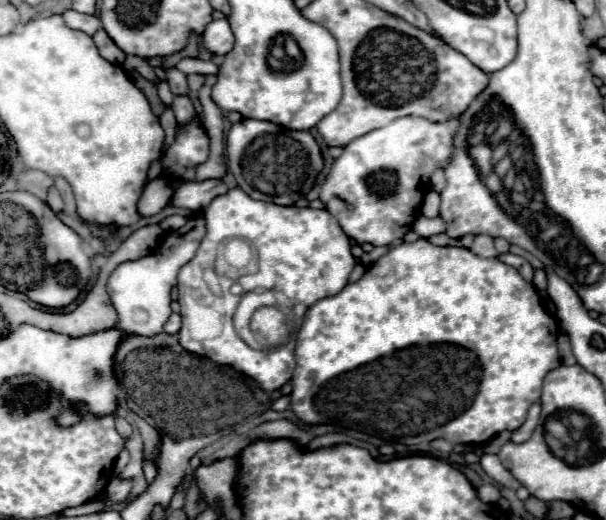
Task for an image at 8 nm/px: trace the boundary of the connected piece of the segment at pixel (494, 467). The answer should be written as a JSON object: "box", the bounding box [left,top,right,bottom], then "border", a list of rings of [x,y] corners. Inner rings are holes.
{"box":[480,455,520,489],"border":[[[482,455],[480,465],[482,465],[482,469],[486,471],[486,475],[490,475],[496,483],[500,483],[500,485],[504,485],[504,487],[508,487],[508,489],[518,489],[518,487],[520,487],[518,479],[514,479],[514,477],[510,475],[510,471],[504,469],[504,465],[502,465],[500,459],[498,459],[498,455]]]}

